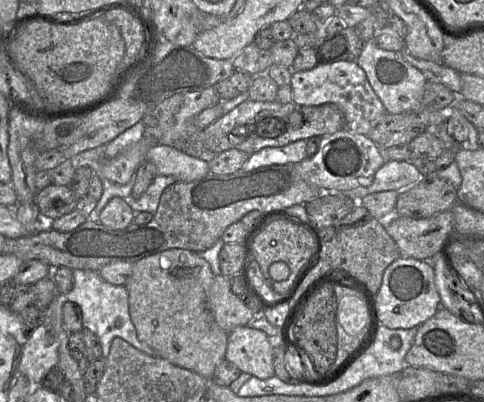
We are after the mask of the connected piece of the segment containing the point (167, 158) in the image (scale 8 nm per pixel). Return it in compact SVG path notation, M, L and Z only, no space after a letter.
M155 144L149 148L146 161L154 164L157 175L172 176L177 182L199 180L209 173L206 161L162 144Z

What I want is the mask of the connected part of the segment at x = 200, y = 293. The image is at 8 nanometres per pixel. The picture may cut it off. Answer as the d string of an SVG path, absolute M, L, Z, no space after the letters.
M173 248L144 257L133 266L126 284L129 313L138 338L172 364L191 370L210 381L216 366L225 359L228 334L216 323L207 305L213 273L209 263L196 252Z

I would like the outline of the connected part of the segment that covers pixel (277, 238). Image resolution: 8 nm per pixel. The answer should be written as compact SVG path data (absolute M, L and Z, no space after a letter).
M273 219L254 238L252 254L267 283L281 298L290 296L316 252L315 238L306 228L284 219Z

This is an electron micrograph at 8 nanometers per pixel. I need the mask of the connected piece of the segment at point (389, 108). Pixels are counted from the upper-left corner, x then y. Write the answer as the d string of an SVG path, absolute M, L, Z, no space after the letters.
M374 38L363 44L356 62L365 71L371 87L388 113L417 113L428 129L447 122L447 111L425 110L423 108L422 91L427 80L419 69L404 59L401 51L384 50L376 44Z

